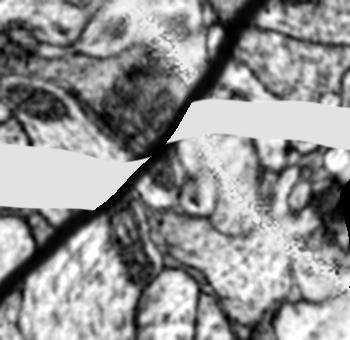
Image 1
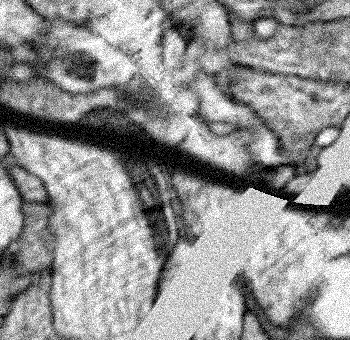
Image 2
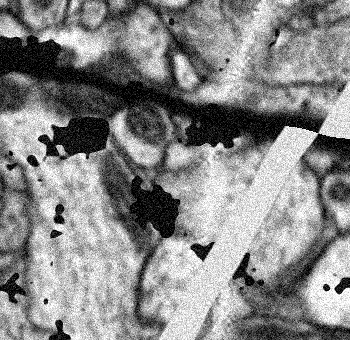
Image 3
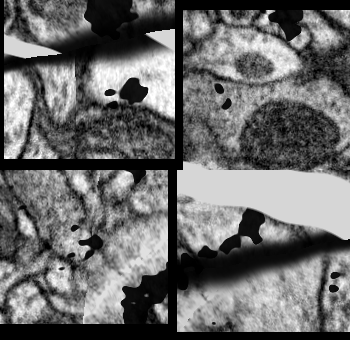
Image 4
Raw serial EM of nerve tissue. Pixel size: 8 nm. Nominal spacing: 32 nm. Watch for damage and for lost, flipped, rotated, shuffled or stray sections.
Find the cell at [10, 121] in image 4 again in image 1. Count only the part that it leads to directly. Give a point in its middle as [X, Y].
[166, 308]

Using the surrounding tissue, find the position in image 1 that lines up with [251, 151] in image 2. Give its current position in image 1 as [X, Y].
[262, 152]

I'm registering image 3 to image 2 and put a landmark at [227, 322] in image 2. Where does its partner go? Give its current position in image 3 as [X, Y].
[175, 274]

